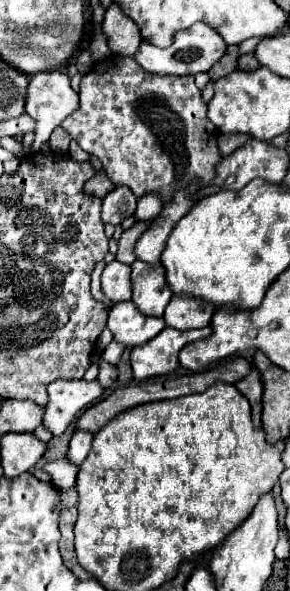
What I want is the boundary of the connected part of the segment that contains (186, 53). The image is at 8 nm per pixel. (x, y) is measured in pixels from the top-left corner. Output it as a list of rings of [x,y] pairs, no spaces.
[[[195,23],[191,29],[179,29],[173,35],[173,43],[169,47],[157,47],[149,41],[141,41],[139,49],[135,51],[135,61],[149,73],[155,75],[195,75],[199,71],[209,71],[225,53],[227,45],[223,37],[205,23]]]

